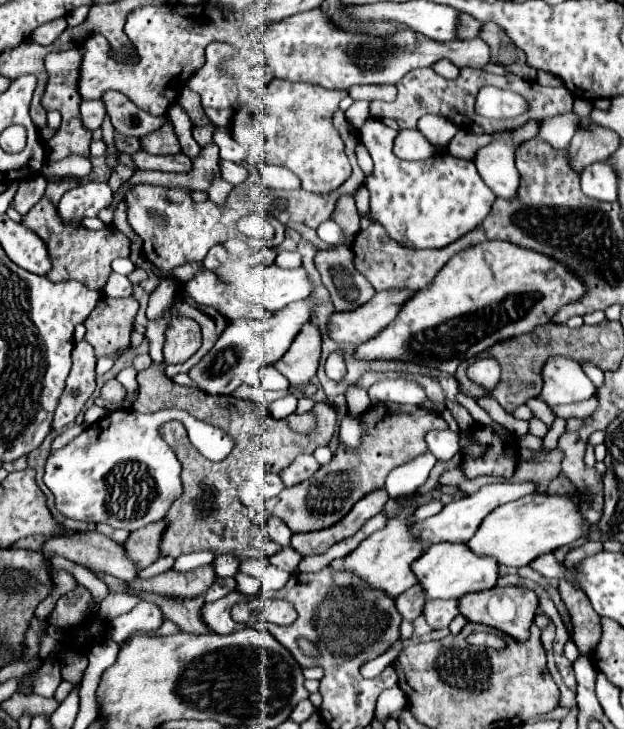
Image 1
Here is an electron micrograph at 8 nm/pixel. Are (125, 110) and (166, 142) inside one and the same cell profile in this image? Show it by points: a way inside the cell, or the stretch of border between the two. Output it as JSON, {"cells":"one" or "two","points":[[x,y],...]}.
{"cells":"two","points":[[140,138],[150,136],[152,133],[158,132],[161,128],[165,128],[167,124],[171,124]]}

